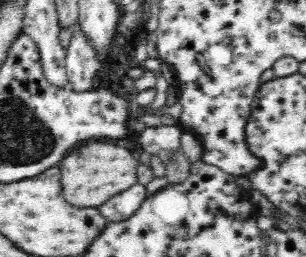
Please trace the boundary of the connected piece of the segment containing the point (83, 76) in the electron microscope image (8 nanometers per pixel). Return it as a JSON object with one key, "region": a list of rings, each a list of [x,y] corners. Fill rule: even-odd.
{"region":[[[76,19],[74,25],[70,25],[72,31],[72,39],[70,39],[70,45],[67,49],[67,56],[65,57],[65,66],[69,77],[69,88],[74,91],[86,91],[95,89],[95,79],[97,73],[101,68],[101,61],[97,58],[97,51],[92,45],[92,42],[88,39],[88,36],[83,32],[79,20]]]}

